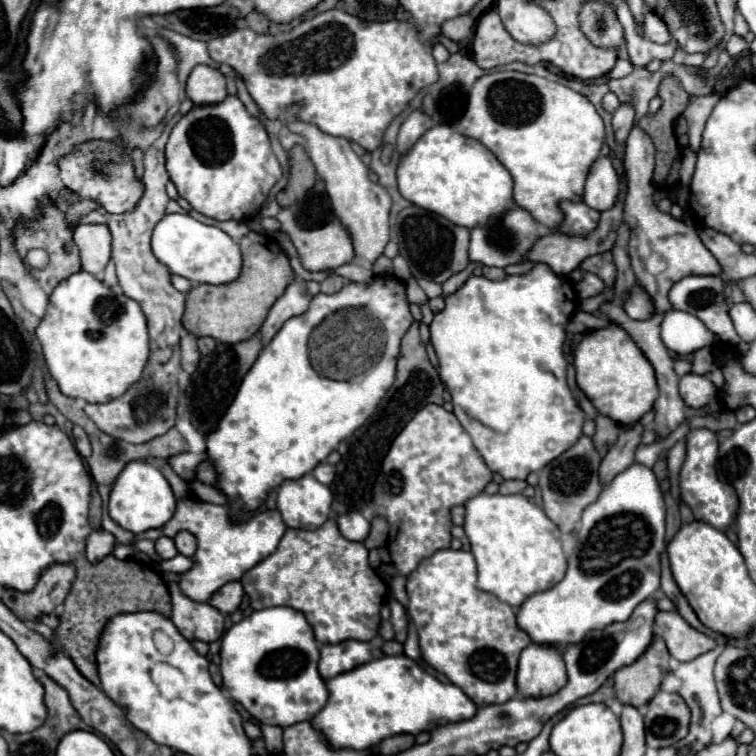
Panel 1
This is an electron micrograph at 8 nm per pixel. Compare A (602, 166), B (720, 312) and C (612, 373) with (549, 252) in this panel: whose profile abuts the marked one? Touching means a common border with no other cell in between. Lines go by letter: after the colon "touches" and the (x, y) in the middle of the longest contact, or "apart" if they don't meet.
A: touches (615, 202)
B: apart
C: apart

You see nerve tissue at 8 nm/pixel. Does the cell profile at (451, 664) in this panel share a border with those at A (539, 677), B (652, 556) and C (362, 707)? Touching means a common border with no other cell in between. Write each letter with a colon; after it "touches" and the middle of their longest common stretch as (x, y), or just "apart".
A: touches (517, 667)
B: touches (521, 628)
C: touches (463, 691)

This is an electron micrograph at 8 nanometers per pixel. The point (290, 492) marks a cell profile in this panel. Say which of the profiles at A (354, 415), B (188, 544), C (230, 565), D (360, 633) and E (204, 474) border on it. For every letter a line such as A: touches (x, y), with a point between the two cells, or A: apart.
A: touches (292, 479)
B: apart
C: touches (282, 518)
D: touches (310, 529)
E: apart

